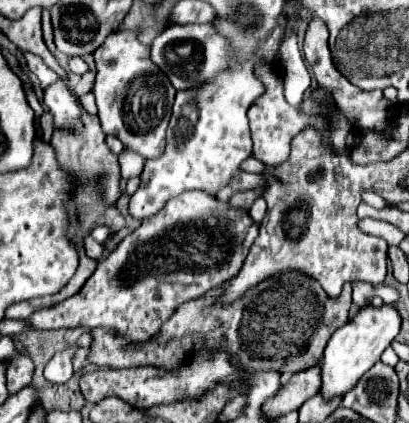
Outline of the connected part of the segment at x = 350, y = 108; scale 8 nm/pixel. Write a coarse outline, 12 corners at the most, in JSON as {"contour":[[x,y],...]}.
{"contour":[[313,18],[303,56],[317,82],[357,128],[381,130],[393,104],[381,90],[343,78],[327,48],[327,26]]}

